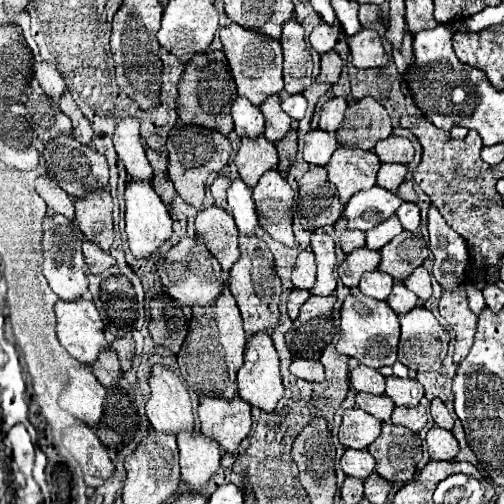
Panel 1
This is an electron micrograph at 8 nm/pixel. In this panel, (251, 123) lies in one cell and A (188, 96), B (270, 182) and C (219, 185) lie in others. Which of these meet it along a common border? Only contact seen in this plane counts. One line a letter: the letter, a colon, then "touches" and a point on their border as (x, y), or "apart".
A: touches (231, 114)
B: apart
C: apart

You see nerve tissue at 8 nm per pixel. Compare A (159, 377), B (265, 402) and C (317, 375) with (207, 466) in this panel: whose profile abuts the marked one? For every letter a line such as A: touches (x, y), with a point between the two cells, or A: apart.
A: touches (185, 430)
B: apart
C: apart

